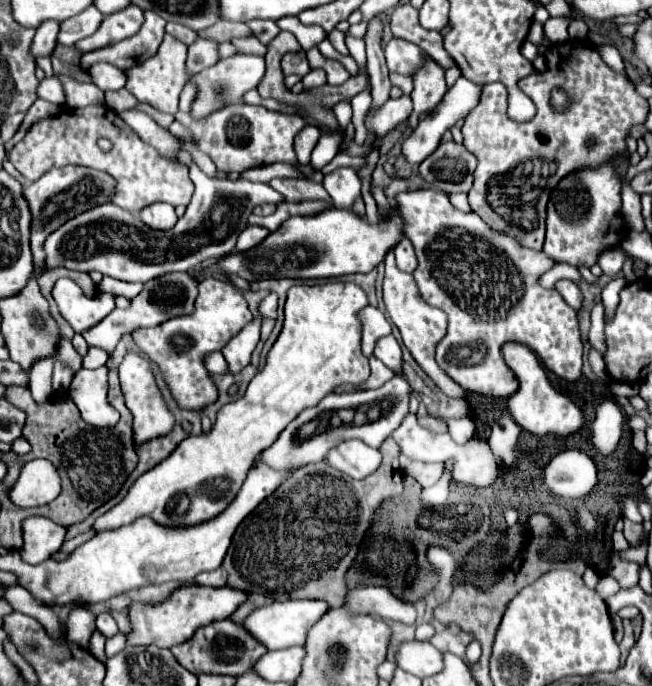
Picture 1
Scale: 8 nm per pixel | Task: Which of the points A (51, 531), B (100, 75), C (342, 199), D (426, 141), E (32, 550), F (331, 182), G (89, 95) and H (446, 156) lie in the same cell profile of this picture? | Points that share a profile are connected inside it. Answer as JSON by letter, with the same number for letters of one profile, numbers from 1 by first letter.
{"A":1,"B":2,"C":3,"D":4,"E":1,"F":3,"G":5,"H":6}

